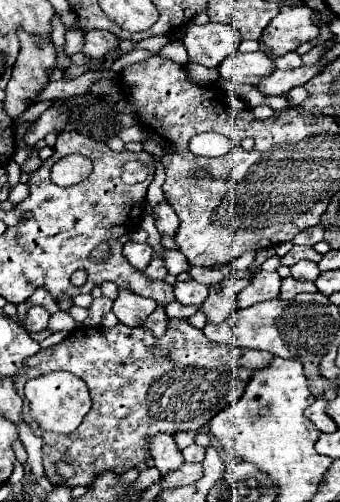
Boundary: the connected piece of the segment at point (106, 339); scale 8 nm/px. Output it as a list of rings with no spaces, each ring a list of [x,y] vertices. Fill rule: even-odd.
[[[168,319],[168,331],[164,337],[156,339],[150,331],[144,331],[142,327],[126,327],[118,323],[116,327],[78,327],[66,337],[62,343],[52,345],[48,349],[40,349],[34,357],[26,359],[26,373],[18,373],[16,377],[16,391],[20,397],[24,397],[24,383],[28,377],[52,373],[52,371],[68,371],[76,377],[80,377],[92,395],[92,409],[80,423],[76,431],[70,435],[56,435],[50,431],[44,431],[30,415],[24,417],[24,421],[30,425],[34,435],[44,439],[44,469],[46,477],[52,485],[90,485],[94,477],[106,469],[112,469],[116,473],[126,473],[128,469],[136,467],[138,463],[146,461],[150,457],[148,451],[148,437],[158,433],[174,435],[178,431],[198,431],[206,421],[210,421],[220,409],[228,407],[232,401],[242,397],[242,391],[246,387],[246,381],[250,379],[250,371],[244,367],[238,367],[238,357],[242,355],[240,347],[228,347],[214,343],[206,339],[206,335],[200,329],[194,329],[188,325],[186,319]],[[56,461],[68,461],[74,465],[76,475],[72,479],[62,479],[56,473],[54,463]]]

